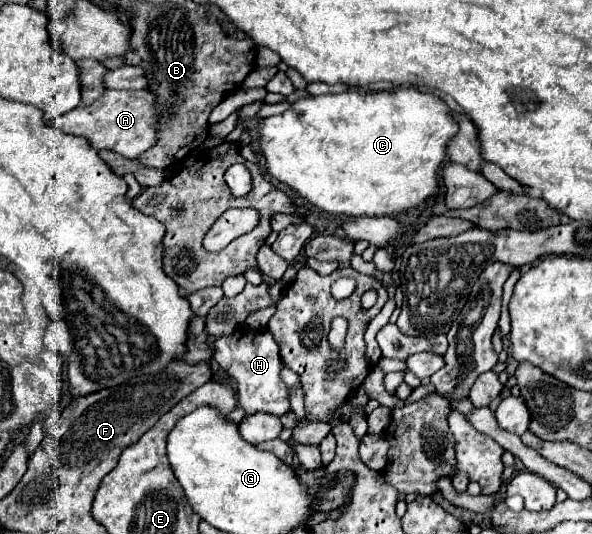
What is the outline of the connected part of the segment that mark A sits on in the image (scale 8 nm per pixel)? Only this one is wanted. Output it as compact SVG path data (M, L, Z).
M106 90L92 106L78 106L74 110L70 110L68 114L56 118L50 122L50 126L66 132L66 134L74 134L74 136L82 136L86 138L92 148L96 150L114 150L116 154L122 154L126 158L138 158L138 154L146 152L150 146L154 146L156 142L156 130L154 126L158 124L158 110L154 106L154 94L148 90Z

